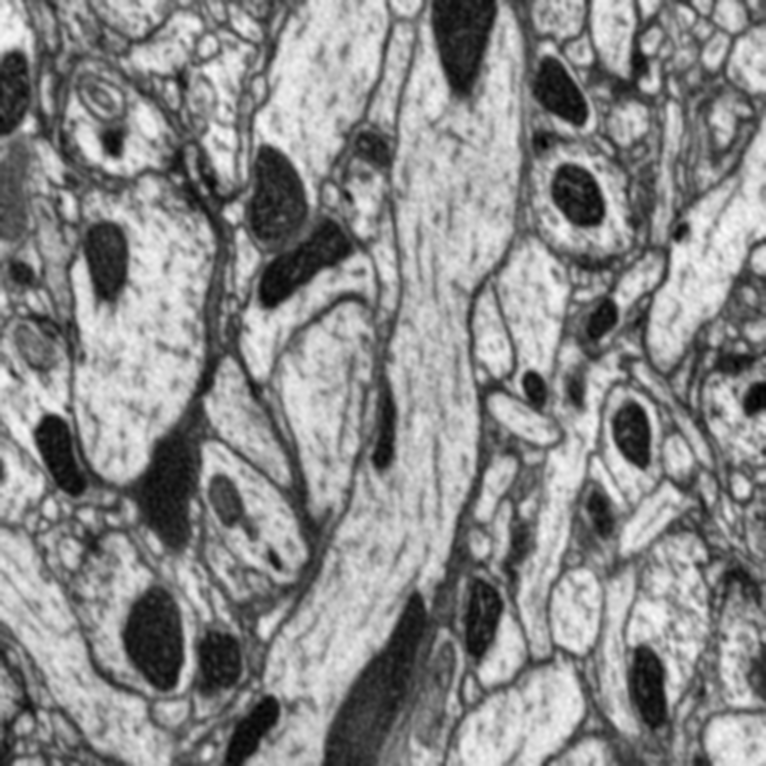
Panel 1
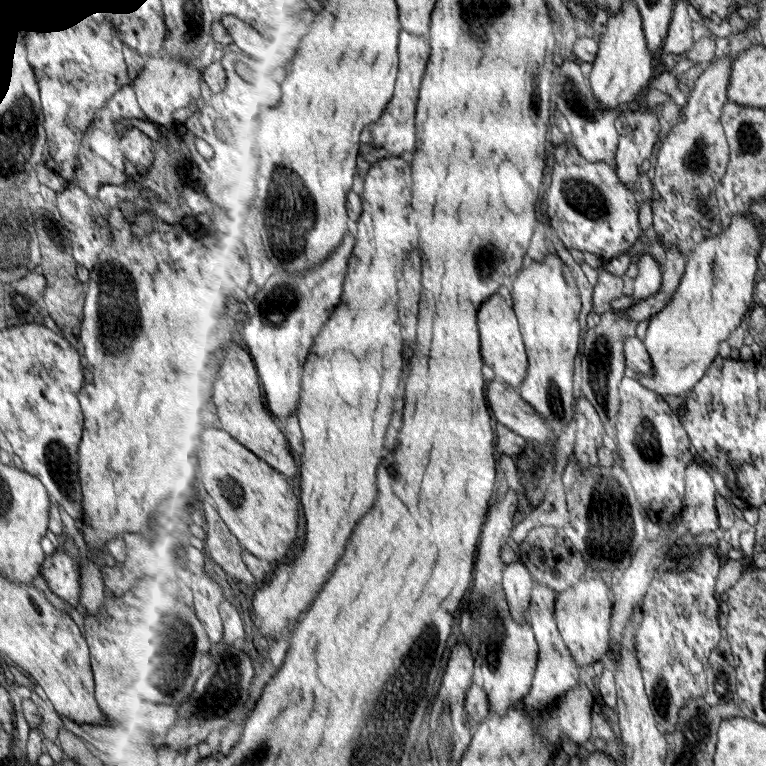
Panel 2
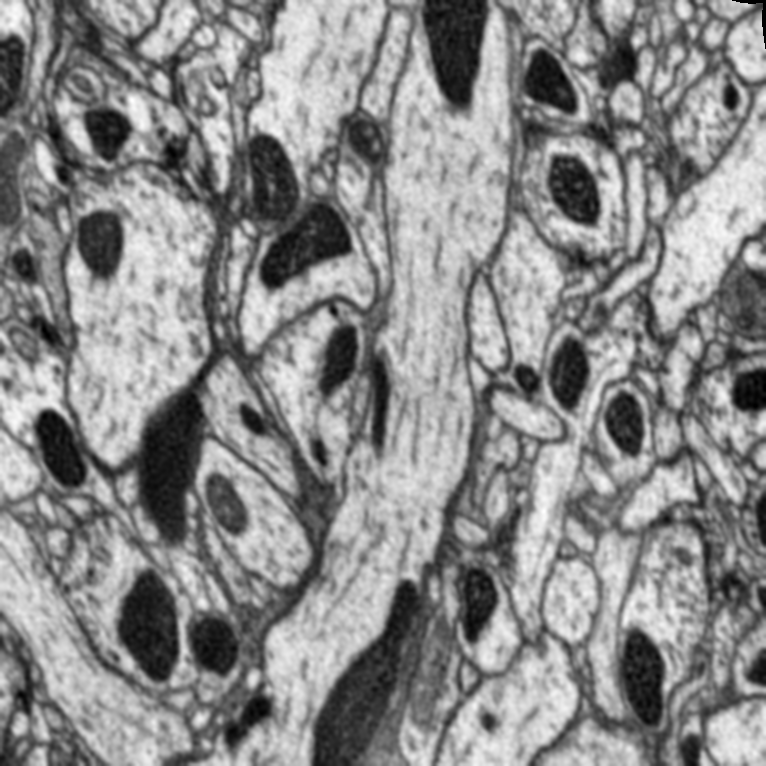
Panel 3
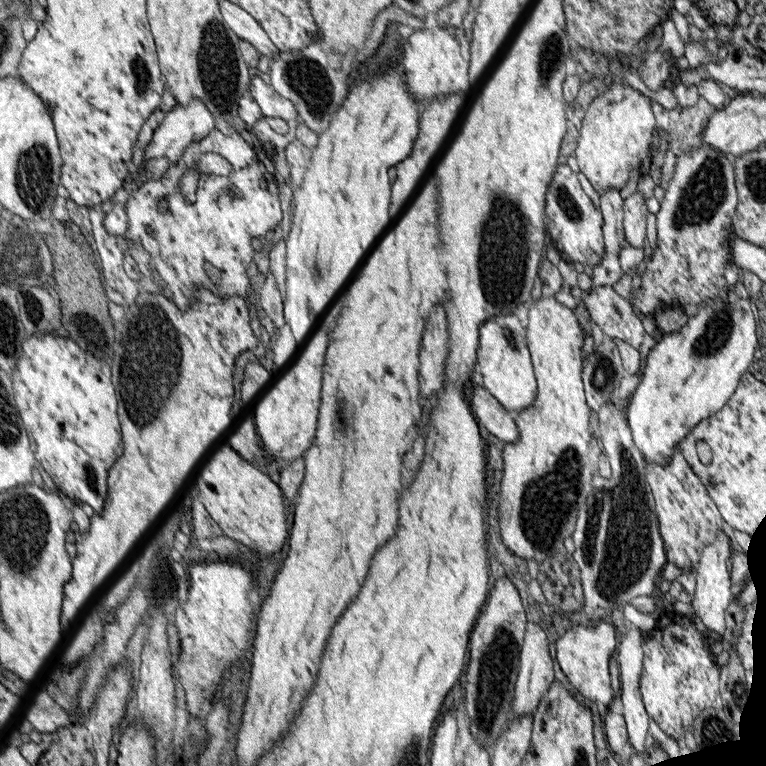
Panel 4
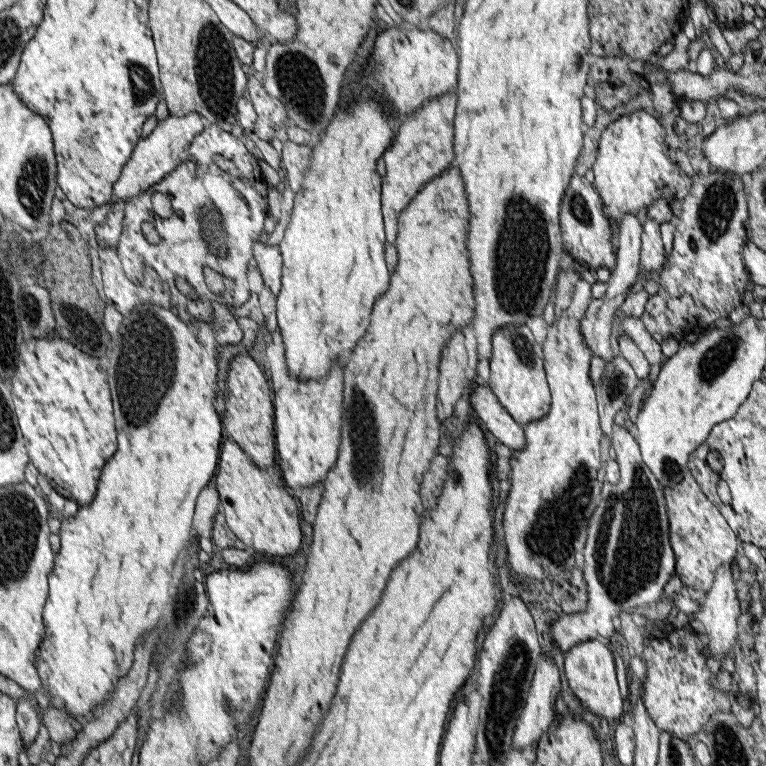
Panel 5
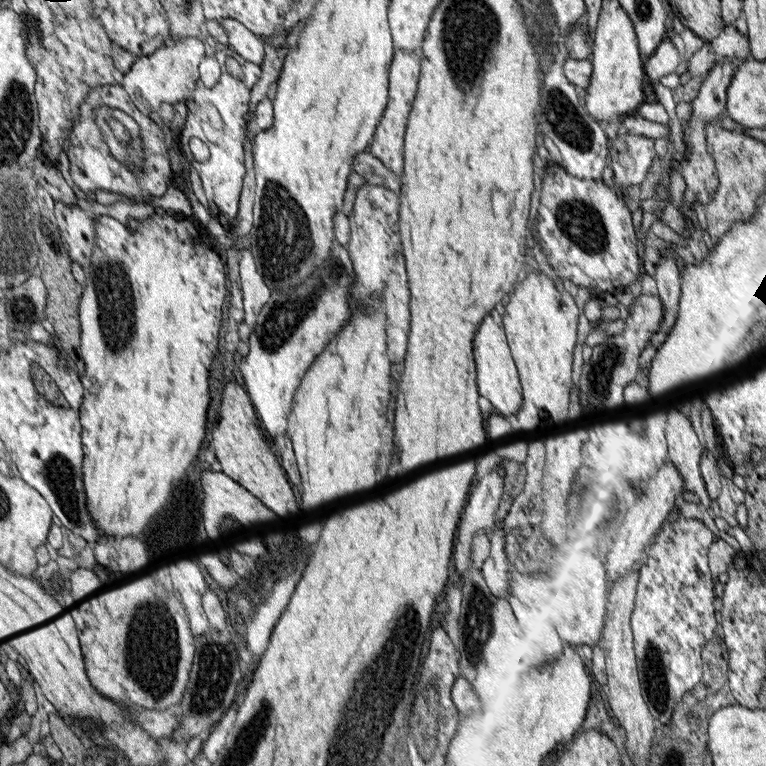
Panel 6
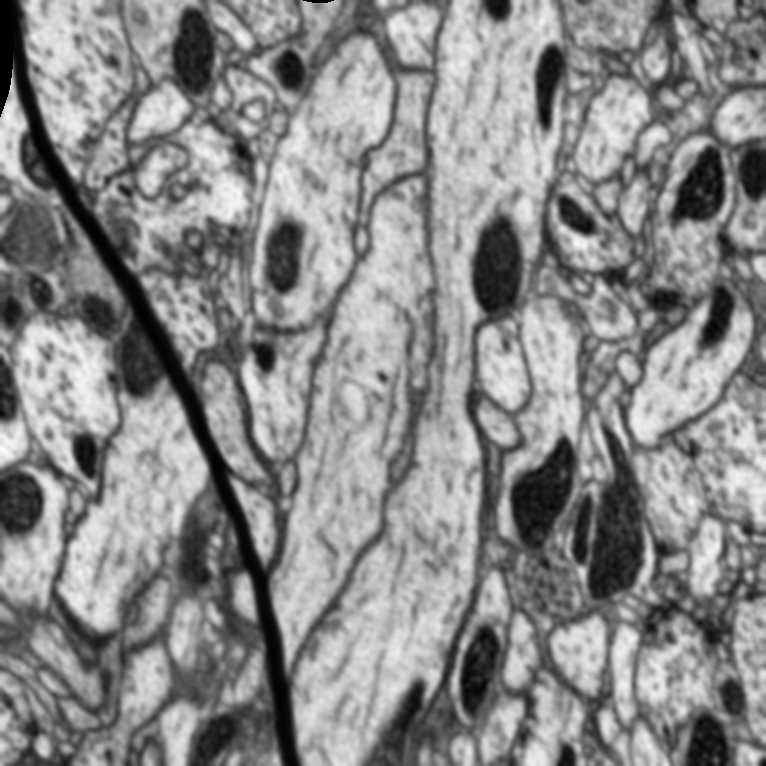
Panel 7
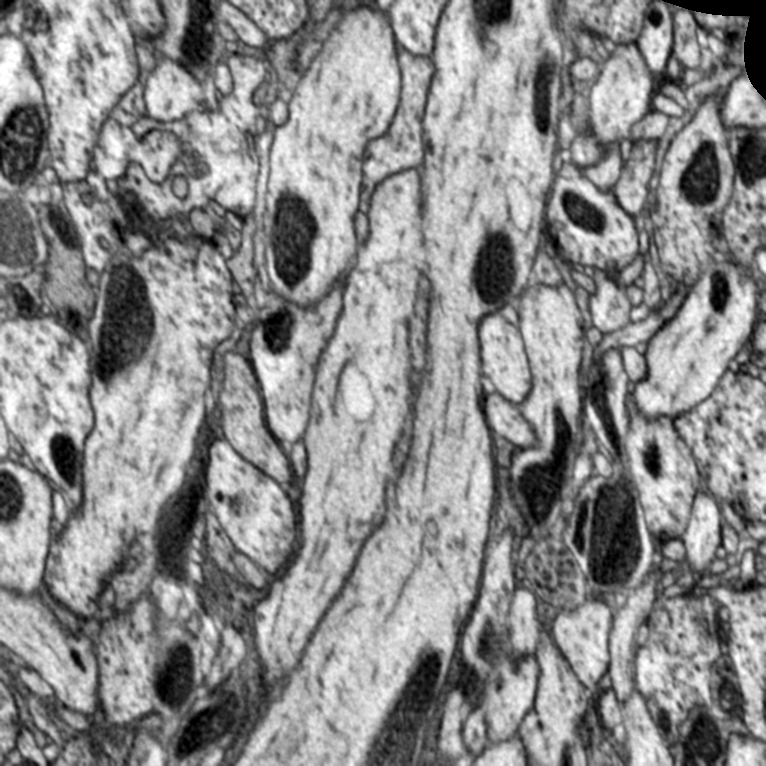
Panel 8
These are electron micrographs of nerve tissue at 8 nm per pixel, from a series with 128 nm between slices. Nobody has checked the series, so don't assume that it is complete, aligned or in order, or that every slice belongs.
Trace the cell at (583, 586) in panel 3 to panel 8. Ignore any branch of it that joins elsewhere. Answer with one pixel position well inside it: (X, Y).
(582, 635)

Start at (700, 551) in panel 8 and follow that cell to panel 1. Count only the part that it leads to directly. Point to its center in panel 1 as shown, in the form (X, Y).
(680, 466)

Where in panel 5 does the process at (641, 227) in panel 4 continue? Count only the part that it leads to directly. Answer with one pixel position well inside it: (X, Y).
(653, 248)

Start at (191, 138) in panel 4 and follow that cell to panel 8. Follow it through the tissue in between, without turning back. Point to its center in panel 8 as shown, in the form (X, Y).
(172, 91)

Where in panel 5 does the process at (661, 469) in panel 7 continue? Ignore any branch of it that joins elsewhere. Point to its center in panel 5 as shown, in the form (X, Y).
(703, 539)

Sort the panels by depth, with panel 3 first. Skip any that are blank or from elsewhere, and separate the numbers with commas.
3, 1, 6, 2, 8, 7, 4, 5

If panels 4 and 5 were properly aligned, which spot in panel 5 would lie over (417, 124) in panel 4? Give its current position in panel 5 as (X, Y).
(400, 112)

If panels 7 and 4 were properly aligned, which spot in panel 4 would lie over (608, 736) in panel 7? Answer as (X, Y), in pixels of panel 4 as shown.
(611, 732)

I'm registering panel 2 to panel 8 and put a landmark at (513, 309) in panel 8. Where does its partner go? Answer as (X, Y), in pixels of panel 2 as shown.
(515, 299)

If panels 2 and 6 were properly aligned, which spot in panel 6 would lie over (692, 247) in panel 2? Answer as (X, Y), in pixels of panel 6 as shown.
(695, 291)

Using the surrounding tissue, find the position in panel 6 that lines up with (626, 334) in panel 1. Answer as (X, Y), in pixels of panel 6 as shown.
(631, 369)

